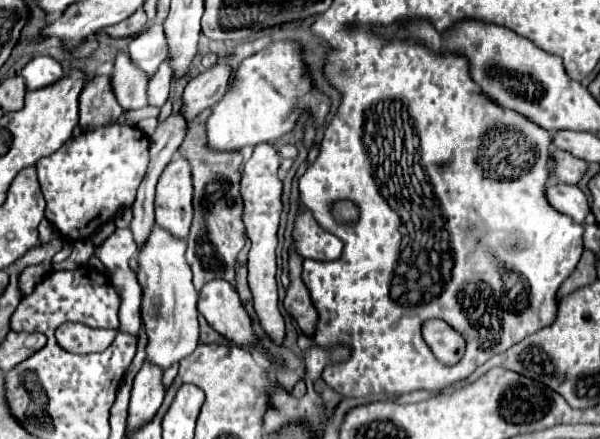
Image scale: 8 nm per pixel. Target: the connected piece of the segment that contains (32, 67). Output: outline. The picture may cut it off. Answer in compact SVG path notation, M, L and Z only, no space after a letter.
M37 56L23 68L23 78L29 90L41 90L45 86L55 84L63 78L63 70L59 62L55 62L49 56Z

